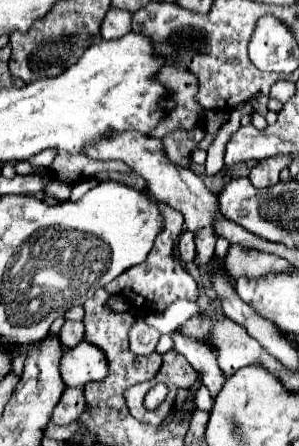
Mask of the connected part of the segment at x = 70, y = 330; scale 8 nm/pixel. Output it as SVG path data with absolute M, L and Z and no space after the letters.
M66 321L58 333L60 341L68 347L76 347L82 341L84 335L84 323L82 321Z

